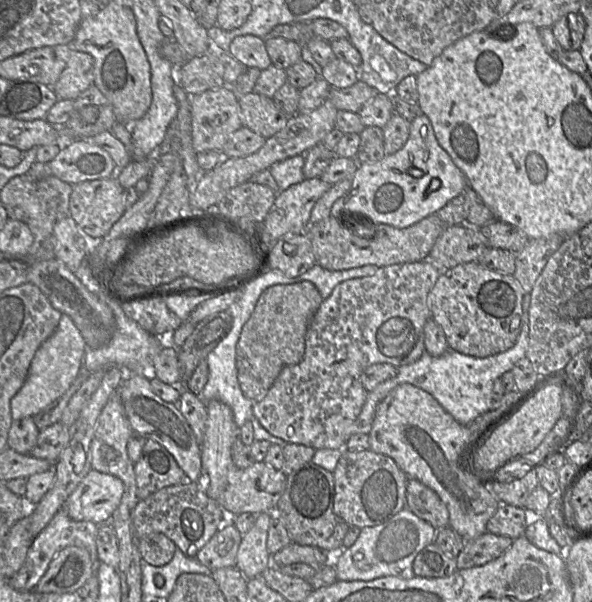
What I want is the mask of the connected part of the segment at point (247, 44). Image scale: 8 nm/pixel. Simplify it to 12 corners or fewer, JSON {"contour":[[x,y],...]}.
{"contour":[[234,38],[228,53],[246,67],[272,65],[265,40]]}

